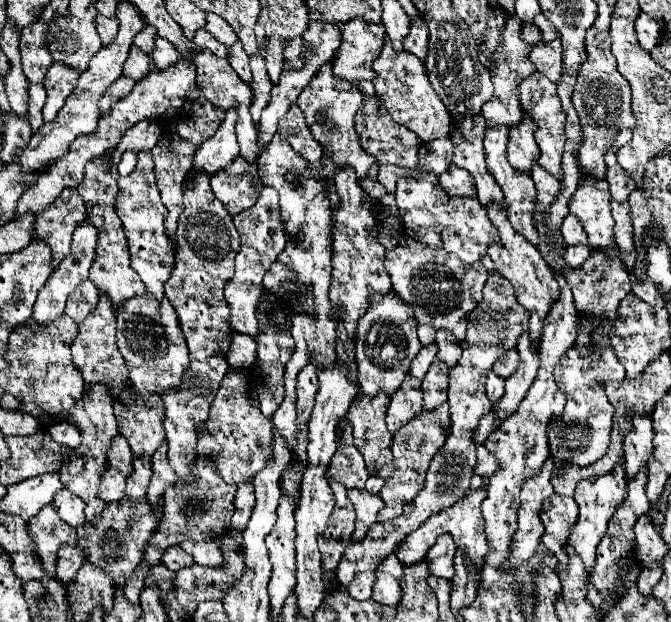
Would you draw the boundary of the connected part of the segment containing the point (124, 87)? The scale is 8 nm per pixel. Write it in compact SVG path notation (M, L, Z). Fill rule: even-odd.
M121 76L119 80L115 80L107 90L105 90L105 94L101 96L101 100L99 100L99 110L101 112L107 112L119 98L123 98L131 88L135 86L135 82L131 80L131 78L127 78L127 76Z

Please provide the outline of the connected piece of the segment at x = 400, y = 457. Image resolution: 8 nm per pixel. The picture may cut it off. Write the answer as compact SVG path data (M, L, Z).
M441 404L439 408L431 412L423 410L415 420L409 420L403 428L399 428L399 432L393 434L391 454L395 462L395 472L391 478L385 480L385 486L379 492L379 496L385 502L385 508L379 512L379 520L397 518L403 512L405 502L411 502L417 496L417 492L425 484L425 474L427 474L431 458L443 446L447 438L447 430L449 430L449 404Z

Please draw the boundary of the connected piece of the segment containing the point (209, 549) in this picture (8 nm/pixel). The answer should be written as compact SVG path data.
M183 542L181 546L193 556L195 564L217 566L219 562L223 562L223 554L215 542Z

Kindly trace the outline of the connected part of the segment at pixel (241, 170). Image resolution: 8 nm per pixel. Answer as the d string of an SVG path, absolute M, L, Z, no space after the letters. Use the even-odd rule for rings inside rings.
M235 158L227 168L211 176L211 188L215 198L227 206L227 212L231 212L231 216L235 216L255 206L263 184L259 180L257 164L251 168L251 164L245 160Z

